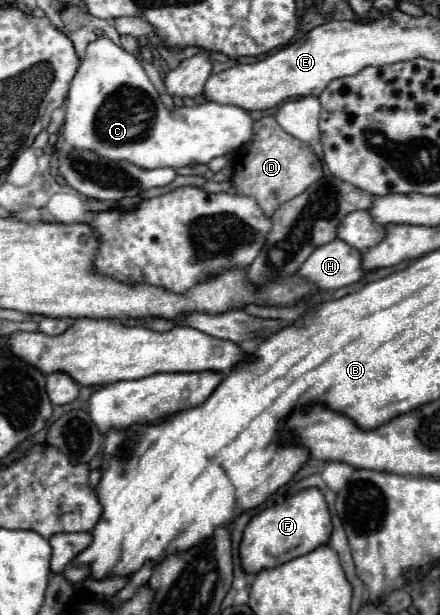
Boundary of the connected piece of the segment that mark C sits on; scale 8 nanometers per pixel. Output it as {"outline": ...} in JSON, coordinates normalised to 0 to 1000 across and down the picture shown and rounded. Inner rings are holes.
{"outline":[[[230,59],[198,75],[198,88],[184,98],[170,127],[161,130],[143,224],[166,241],[211,244],[216,250],[248,260],[289,260],[316,273],[411,273],[439,263],[475,267],[493,254],[511,254],[516,247],[543,244],[552,234],[566,234],[575,202],[580,195],[561,179],[539,172],[502,172],[489,166],[461,166],[434,176],[393,176],[393,182],[384,182],[370,172],[348,133],[330,120],[320,101],[243,59]]]}

